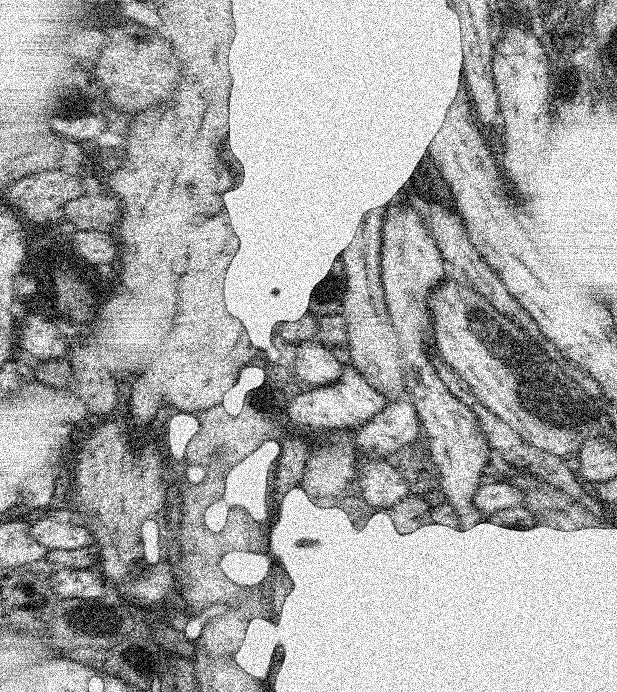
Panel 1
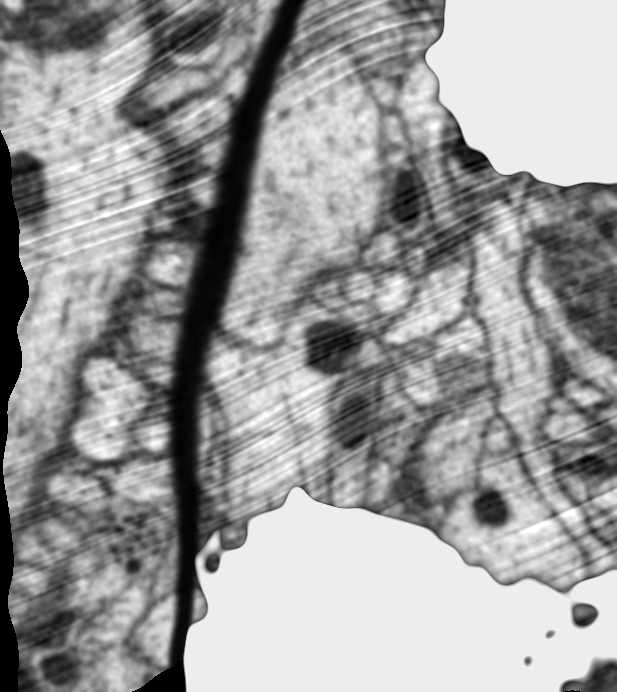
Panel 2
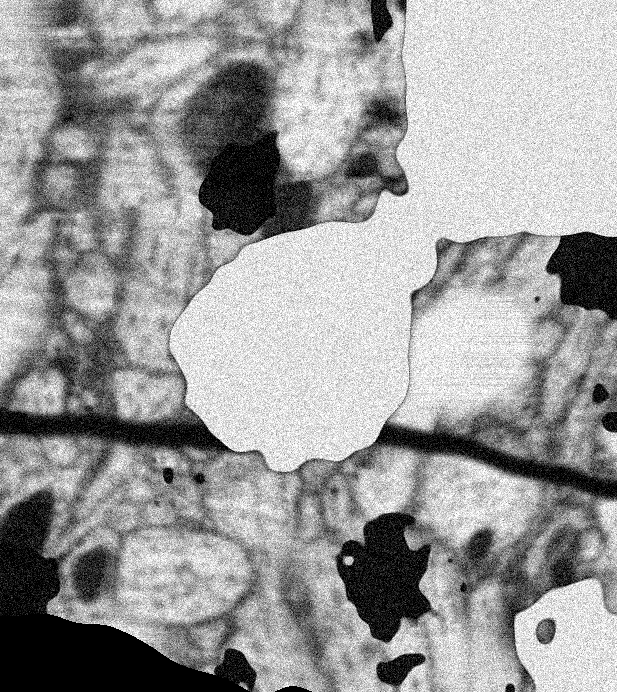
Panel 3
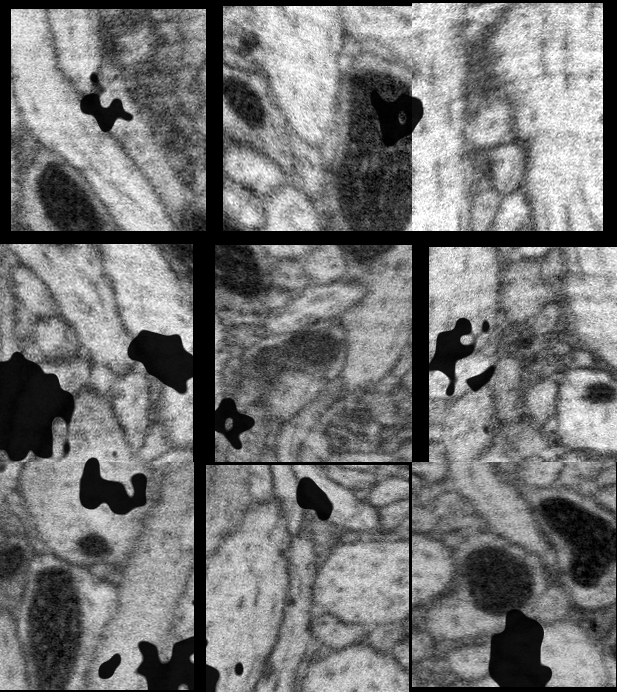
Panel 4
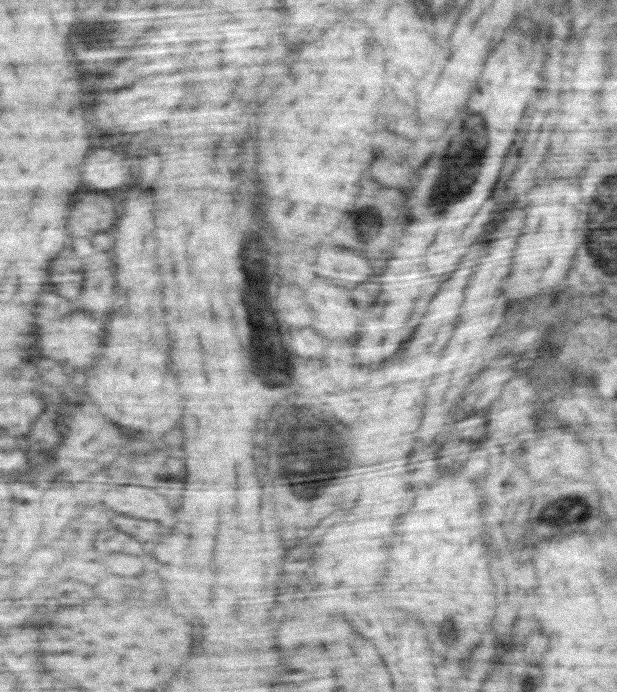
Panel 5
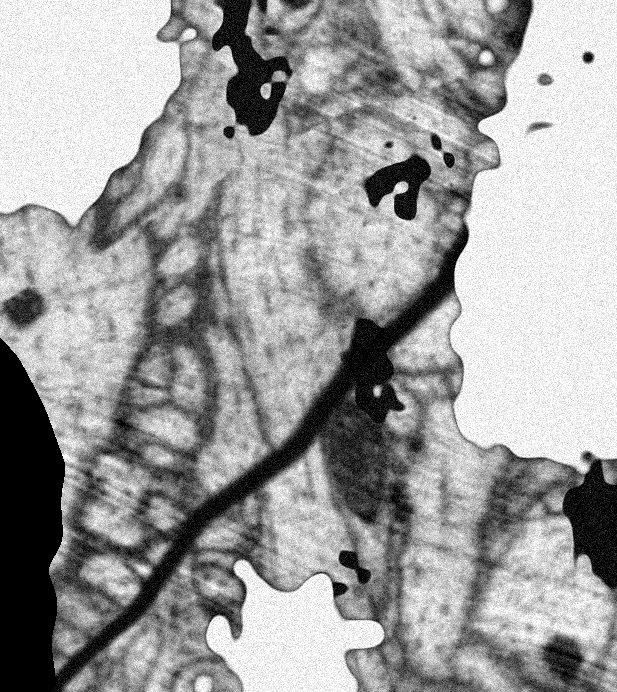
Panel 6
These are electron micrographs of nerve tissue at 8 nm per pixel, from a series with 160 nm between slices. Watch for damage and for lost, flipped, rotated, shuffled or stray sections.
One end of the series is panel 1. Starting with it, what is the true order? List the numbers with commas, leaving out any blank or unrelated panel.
1, 2, 6, 5, 3, 4

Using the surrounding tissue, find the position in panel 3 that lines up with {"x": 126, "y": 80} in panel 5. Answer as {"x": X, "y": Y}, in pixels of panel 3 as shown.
{"x": 95, "y": 59}

